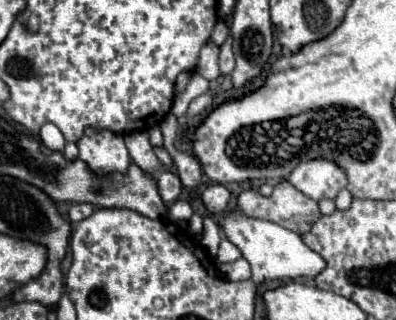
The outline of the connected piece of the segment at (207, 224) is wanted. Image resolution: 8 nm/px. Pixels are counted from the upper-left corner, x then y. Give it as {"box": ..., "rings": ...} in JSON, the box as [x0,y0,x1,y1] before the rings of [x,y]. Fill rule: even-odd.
{"box":[200,216,220,258],"rings":[[[210,216],[204,218],[204,234],[202,234],[200,244],[214,258],[214,254],[218,252],[218,244],[220,244],[220,226]]]}

